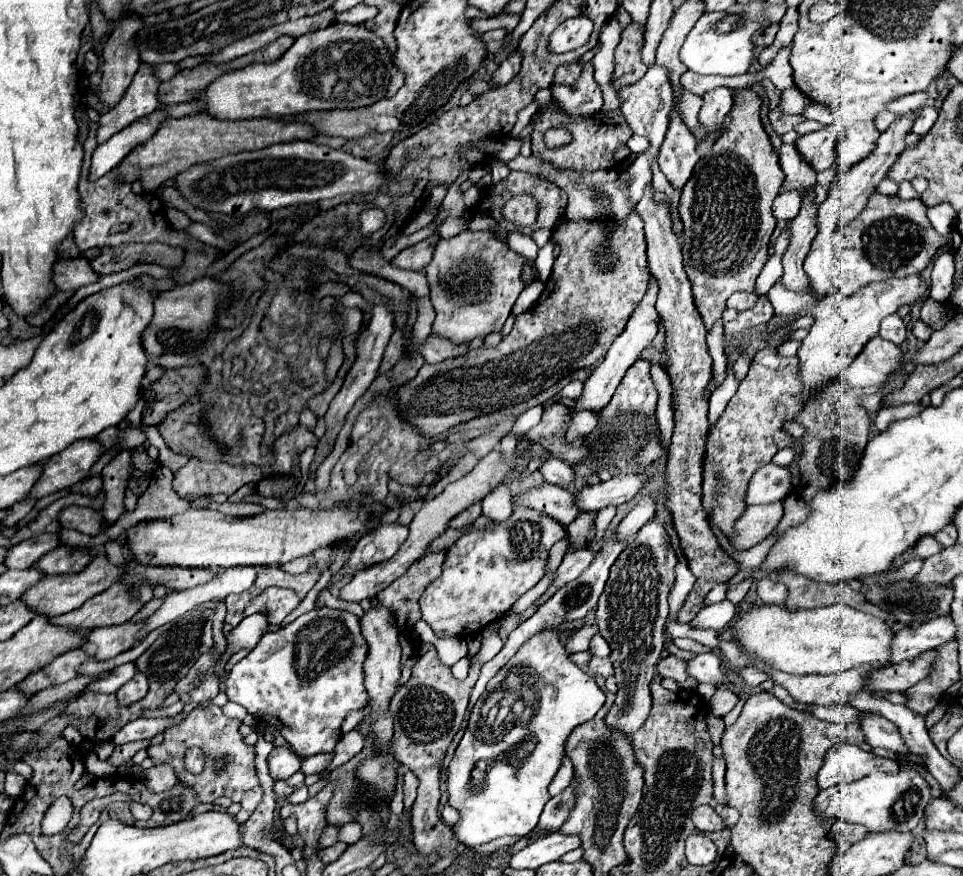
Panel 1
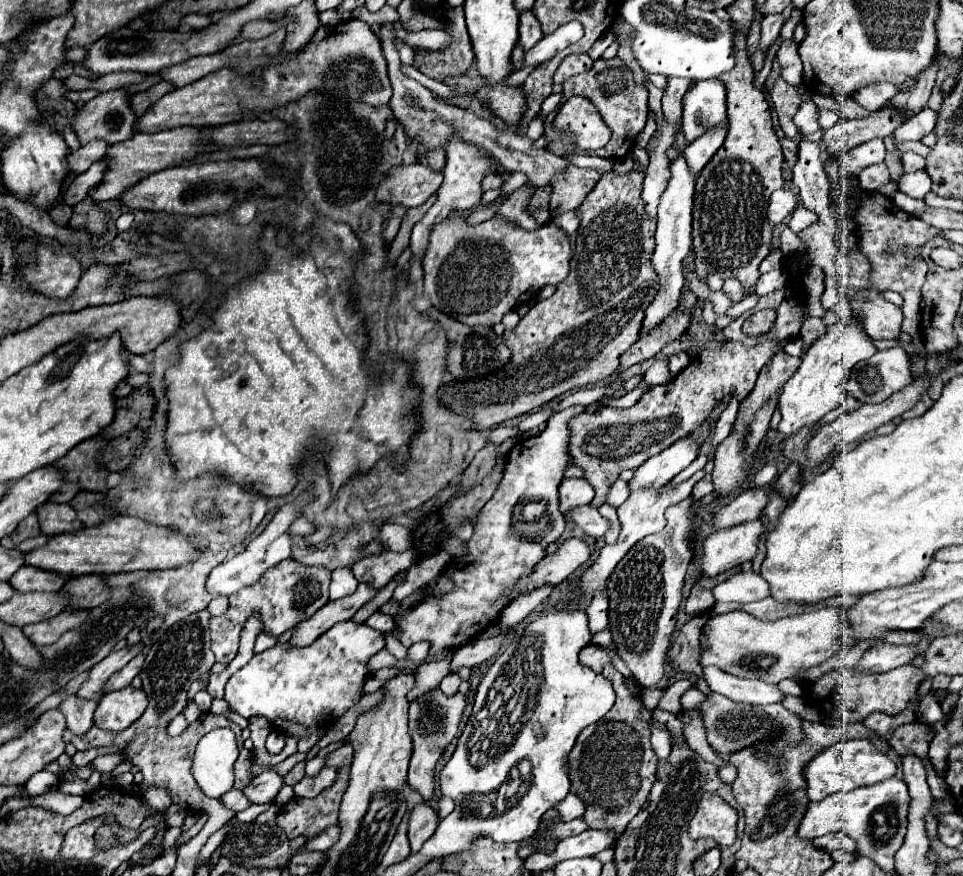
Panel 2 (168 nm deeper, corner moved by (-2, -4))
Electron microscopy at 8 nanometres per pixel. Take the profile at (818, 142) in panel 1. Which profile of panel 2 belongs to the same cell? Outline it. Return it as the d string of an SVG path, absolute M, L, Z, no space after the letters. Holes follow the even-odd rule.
M892 106L874 112L872 116L848 120L841 118L832 128L824 130L820 144L828 158L836 158L848 144L862 144L870 138L886 138L900 126L902 116L894 112Z

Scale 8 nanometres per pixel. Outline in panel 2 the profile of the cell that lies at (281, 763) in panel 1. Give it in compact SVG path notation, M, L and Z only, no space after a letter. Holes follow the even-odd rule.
M264 770L260 776L256 776L244 790L246 798L254 804L262 804L262 802L270 802L280 788L284 786L284 776L274 772L274 770Z

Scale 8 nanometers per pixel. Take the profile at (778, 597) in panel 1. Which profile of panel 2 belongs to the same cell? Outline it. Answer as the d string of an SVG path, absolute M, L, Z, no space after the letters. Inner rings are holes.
M740 572L718 584L714 590L716 602L758 602L770 596L768 582L756 572Z

